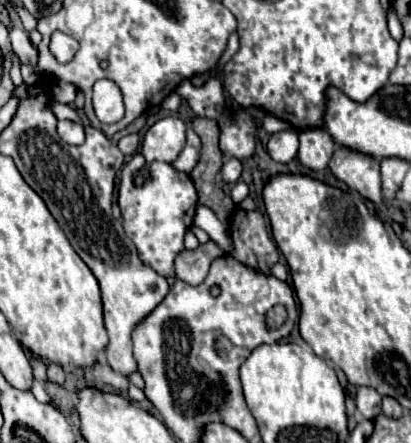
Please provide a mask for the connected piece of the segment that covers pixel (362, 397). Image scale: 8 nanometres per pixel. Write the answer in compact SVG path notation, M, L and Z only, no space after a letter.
M365 386L357 388L355 404L357 404L357 410L369 420L381 414L381 394L375 388L365 388Z

